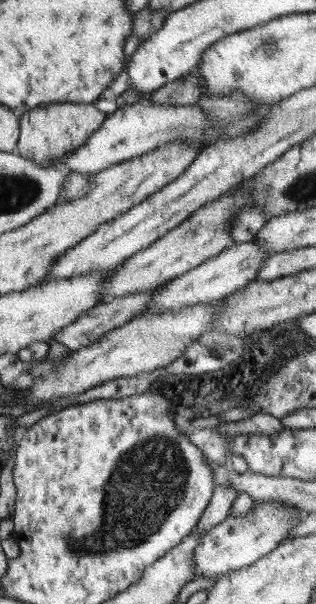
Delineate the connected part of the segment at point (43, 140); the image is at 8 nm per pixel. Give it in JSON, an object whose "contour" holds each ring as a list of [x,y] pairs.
{"contour":[[[62,102],[35,107],[19,118],[19,140],[16,153],[32,160],[38,166],[59,165],[67,153],[75,151],[104,123],[107,114],[100,111],[94,103]]]}

